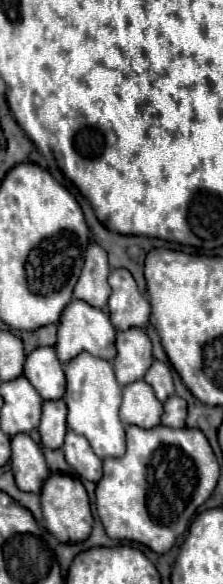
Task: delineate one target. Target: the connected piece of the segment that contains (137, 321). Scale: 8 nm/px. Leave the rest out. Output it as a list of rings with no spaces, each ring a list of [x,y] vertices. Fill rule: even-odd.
[[[113,270],[109,276],[109,284],[113,288],[109,298],[109,314],[113,326],[117,330],[145,328],[149,324],[151,306],[139,292],[131,272]]]

